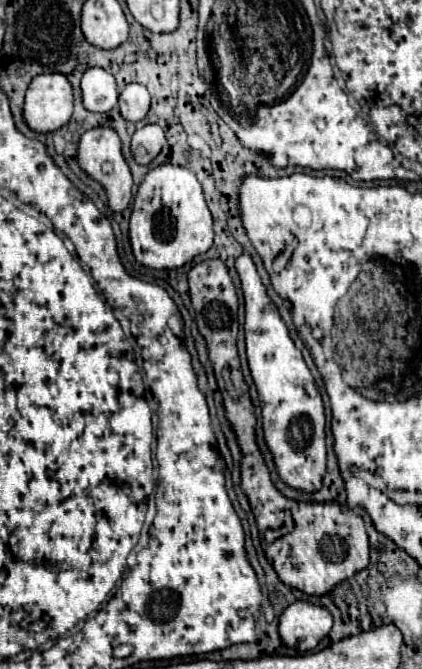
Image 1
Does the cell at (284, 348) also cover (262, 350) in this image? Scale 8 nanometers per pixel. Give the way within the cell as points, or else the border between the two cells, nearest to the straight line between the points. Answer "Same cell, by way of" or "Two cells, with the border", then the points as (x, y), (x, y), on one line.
Same cell, by way of (284, 347)

